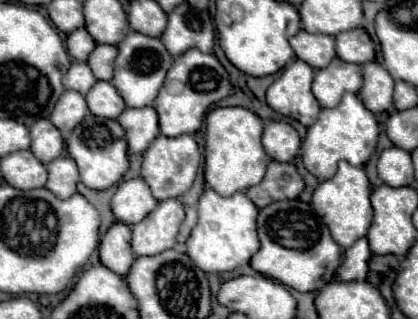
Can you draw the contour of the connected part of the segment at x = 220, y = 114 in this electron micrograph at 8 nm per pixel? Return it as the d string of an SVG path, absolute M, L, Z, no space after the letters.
M217 107L207 119L205 133L205 181L219 195L229 197L257 185L269 165L269 157L261 145L263 119L243 107Z

